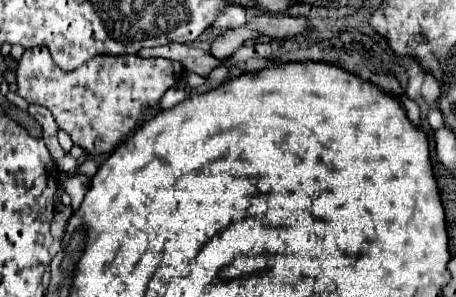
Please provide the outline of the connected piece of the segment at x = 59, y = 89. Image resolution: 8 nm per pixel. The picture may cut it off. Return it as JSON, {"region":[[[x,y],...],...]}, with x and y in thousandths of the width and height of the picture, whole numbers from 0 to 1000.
{"region":[[[77,158],[50,178],[37,226],[42,320],[59,347],[112,367],[129,434],[147,441],[164,488],[200,522],[239,515],[300,428],[318,360],[336,360],[357,313],[388,279],[401,226],[371,199],[274,192],[204,192],[164,239],[138,239],[121,219],[107,165]]]}

